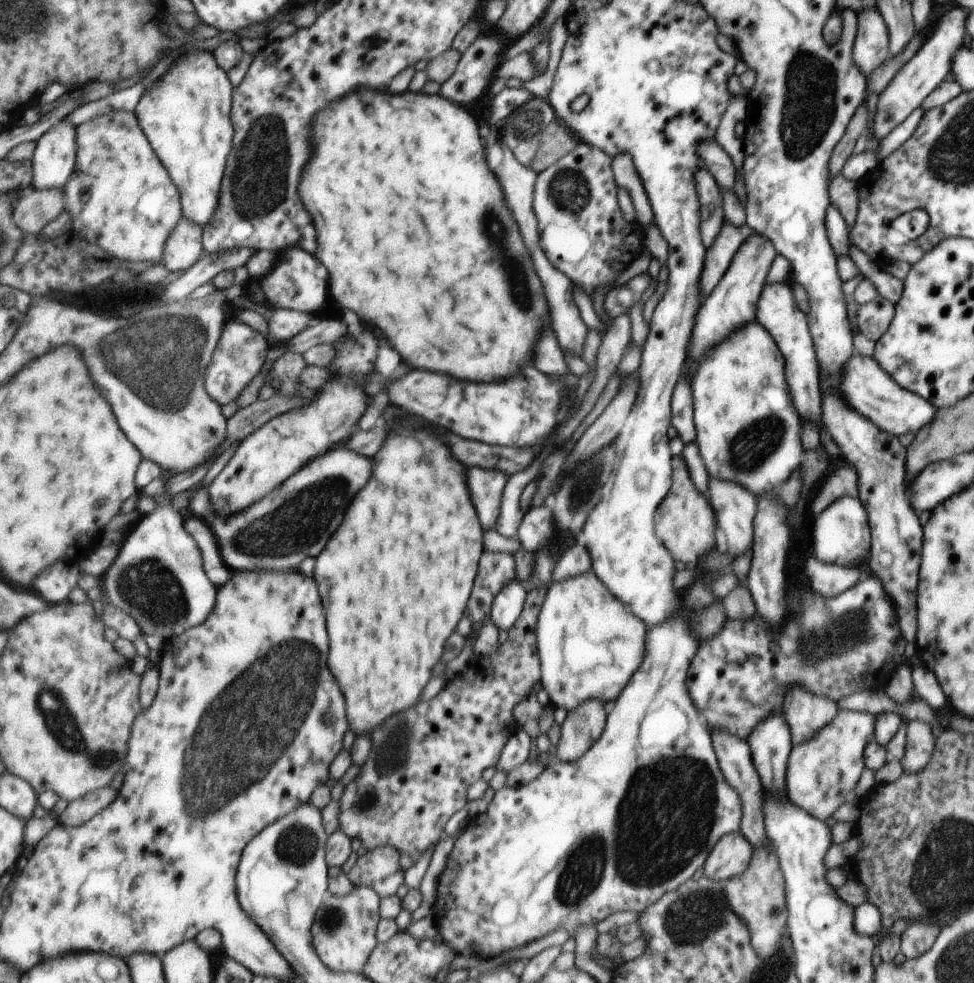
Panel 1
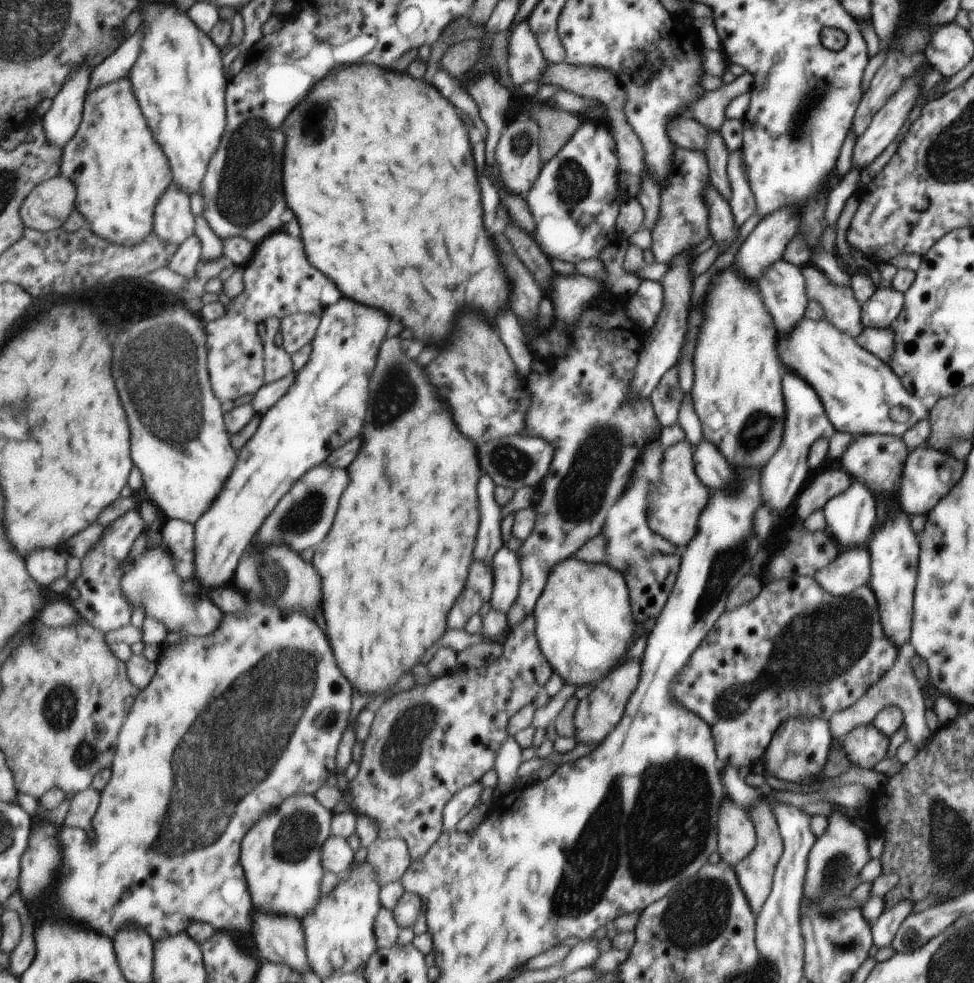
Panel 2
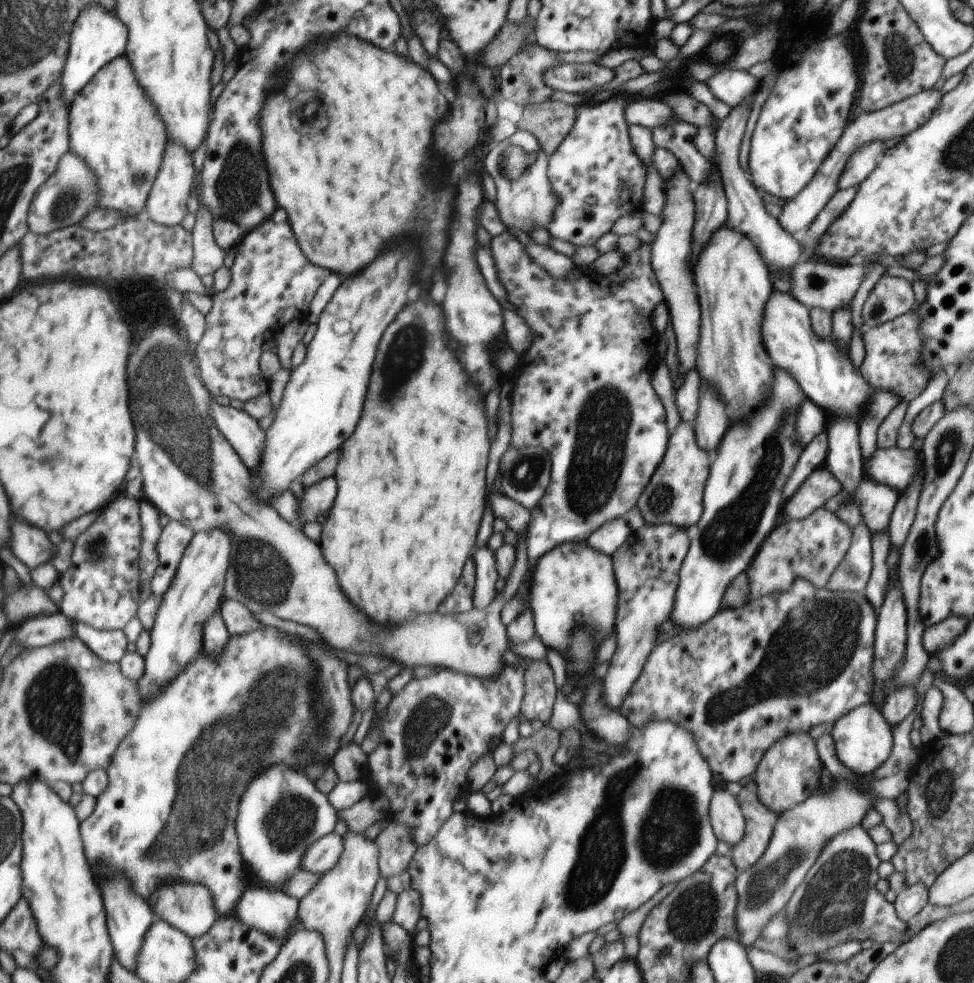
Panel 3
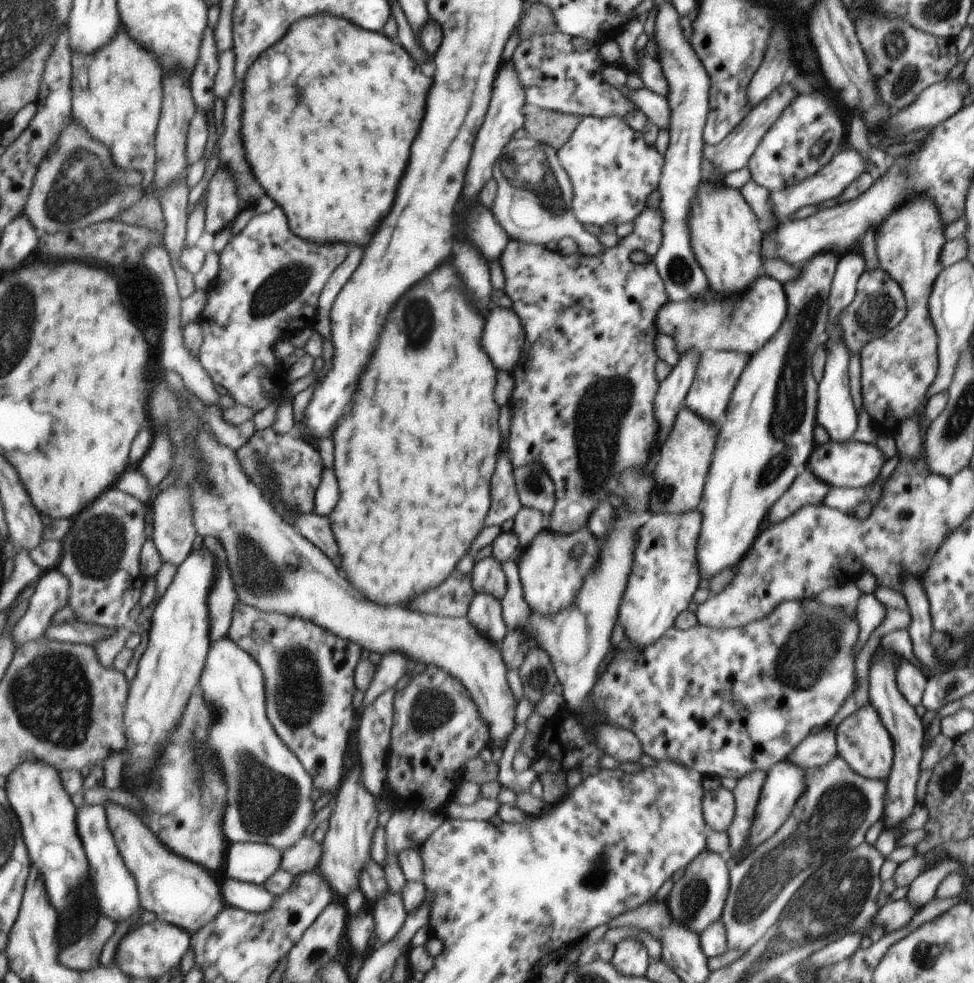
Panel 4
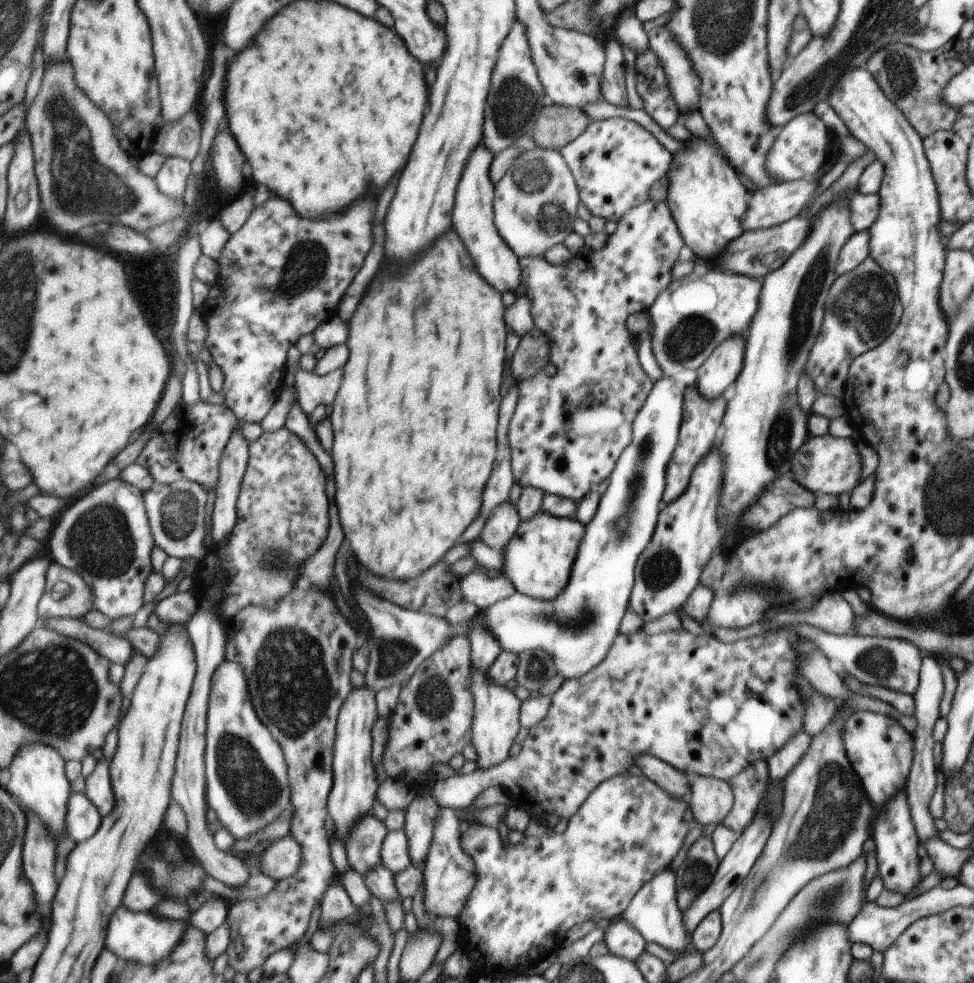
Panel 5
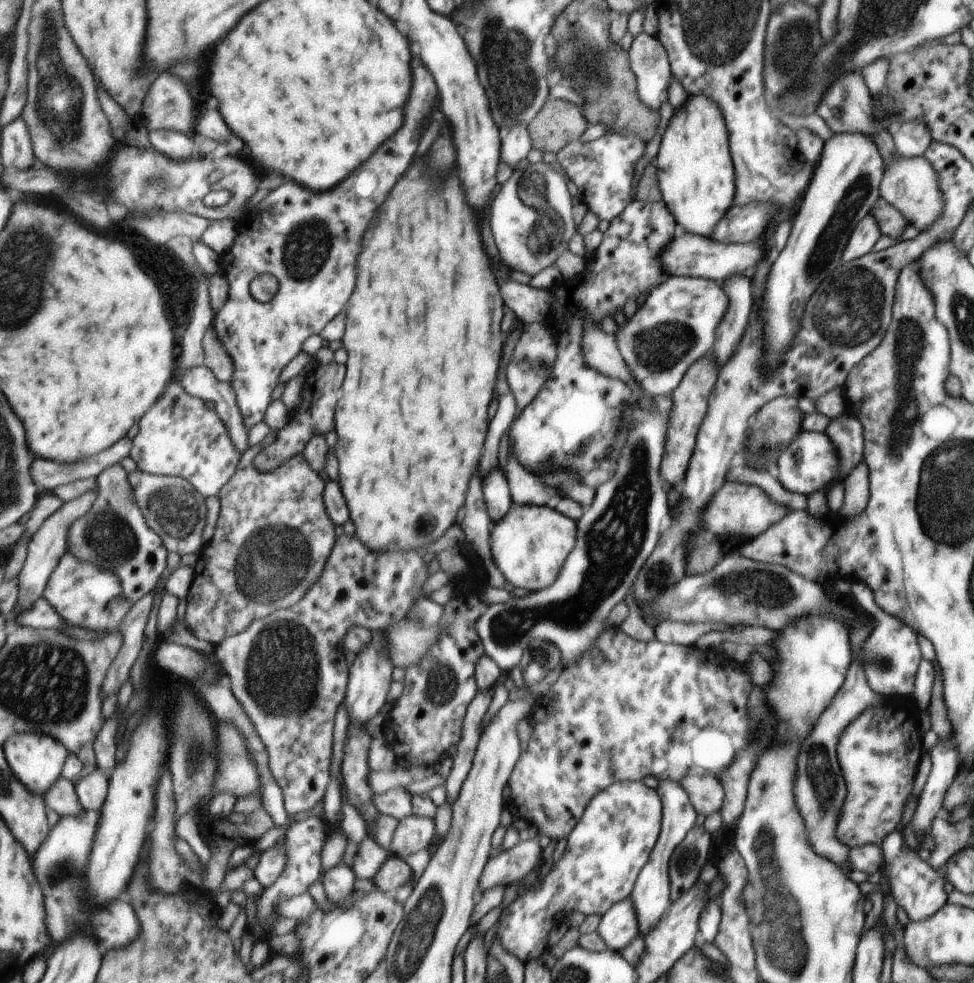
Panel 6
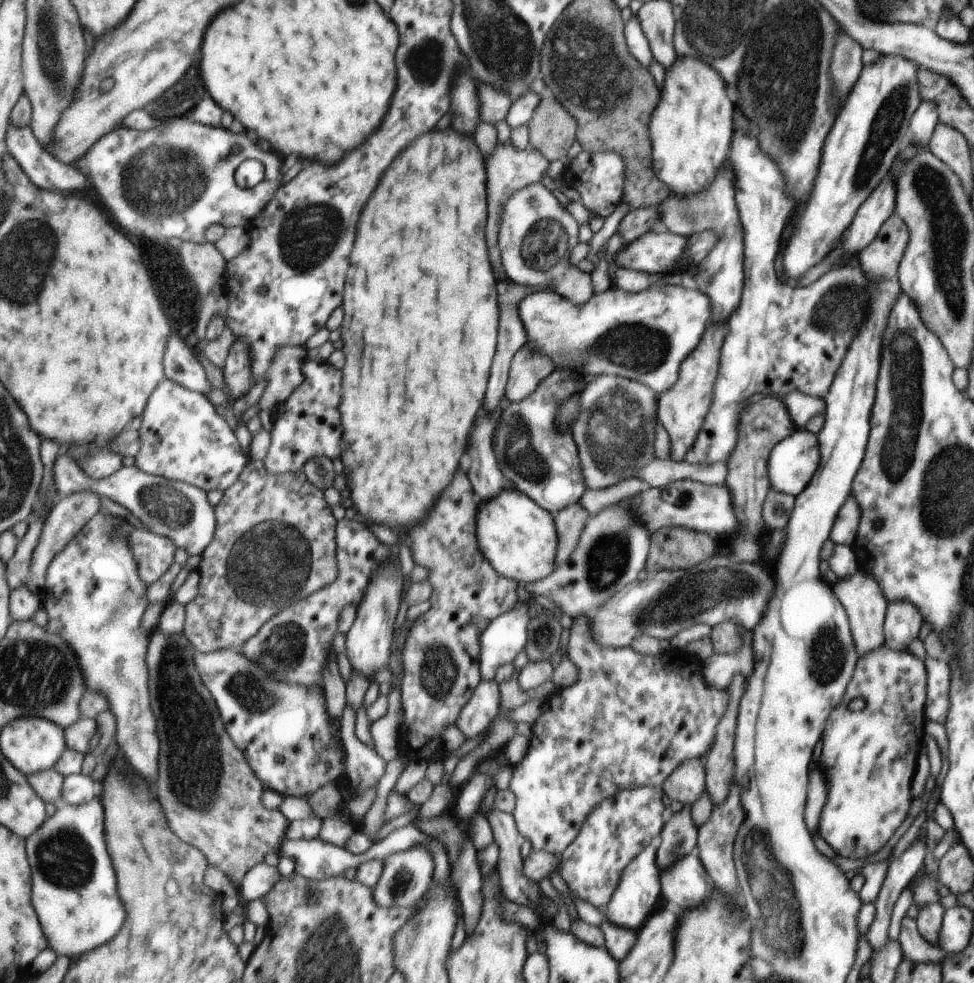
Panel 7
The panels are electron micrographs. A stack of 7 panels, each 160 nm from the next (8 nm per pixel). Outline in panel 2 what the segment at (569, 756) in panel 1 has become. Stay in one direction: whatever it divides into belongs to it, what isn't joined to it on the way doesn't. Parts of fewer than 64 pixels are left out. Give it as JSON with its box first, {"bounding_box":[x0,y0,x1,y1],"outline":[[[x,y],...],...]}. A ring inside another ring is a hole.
{"bounding_box":[573,660,641,743],"outline":[[[623,660],[621,666],[615,670],[610,670],[601,682],[596,682],[595,687],[581,700],[578,700],[574,710],[573,722],[576,728],[576,736],[573,738],[578,743],[599,742],[599,738],[607,736],[607,732],[613,730],[613,726],[619,722],[623,706],[631,692],[638,686],[637,680],[640,678],[641,664],[635,660]]]}

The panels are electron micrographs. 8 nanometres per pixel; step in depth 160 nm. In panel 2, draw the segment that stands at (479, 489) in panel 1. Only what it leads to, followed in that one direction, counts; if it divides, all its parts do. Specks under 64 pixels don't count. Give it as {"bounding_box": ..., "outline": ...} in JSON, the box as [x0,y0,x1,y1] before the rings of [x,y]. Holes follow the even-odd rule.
{"bounding_box":[473,474,502,565],"outline":[[[485,474],[481,476],[481,536],[477,536],[477,552],[473,560],[489,565],[493,555],[502,547],[500,537],[500,505],[493,500],[493,482]]]}

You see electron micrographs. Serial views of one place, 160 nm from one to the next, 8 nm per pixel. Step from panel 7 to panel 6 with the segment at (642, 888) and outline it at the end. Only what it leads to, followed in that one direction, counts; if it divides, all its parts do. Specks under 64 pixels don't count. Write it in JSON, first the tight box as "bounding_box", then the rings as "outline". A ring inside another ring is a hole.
{"bounding_box":[596,897,638,952],"outline":[[[629,897],[613,904],[599,920],[596,934],[603,940],[606,949],[618,952],[638,936],[637,922]]]}

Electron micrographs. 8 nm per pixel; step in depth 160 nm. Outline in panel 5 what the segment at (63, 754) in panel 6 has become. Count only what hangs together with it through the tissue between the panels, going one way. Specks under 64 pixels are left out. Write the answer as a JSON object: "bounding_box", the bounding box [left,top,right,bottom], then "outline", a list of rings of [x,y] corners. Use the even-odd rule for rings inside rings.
{"bounding_box":[4,743,72,837],"outline":[[[27,743],[21,747],[8,769],[8,779],[4,785],[27,810],[35,813],[49,828],[52,835],[61,836],[65,832],[68,837],[68,800],[72,794],[71,781],[66,773],[64,756],[52,746],[43,743]]]}

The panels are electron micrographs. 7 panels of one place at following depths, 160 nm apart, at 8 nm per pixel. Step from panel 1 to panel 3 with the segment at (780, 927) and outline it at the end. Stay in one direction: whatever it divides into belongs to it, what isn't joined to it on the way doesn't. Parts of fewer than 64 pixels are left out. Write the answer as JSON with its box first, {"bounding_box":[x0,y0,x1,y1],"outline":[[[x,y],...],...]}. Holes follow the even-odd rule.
{"bounding_box":[731,779,778,871],"outline":[[[753,779],[741,786],[735,797],[747,823],[742,839],[731,847],[731,859],[736,870],[742,871],[751,867],[764,854],[778,816],[761,804],[756,795],[756,782]]]}

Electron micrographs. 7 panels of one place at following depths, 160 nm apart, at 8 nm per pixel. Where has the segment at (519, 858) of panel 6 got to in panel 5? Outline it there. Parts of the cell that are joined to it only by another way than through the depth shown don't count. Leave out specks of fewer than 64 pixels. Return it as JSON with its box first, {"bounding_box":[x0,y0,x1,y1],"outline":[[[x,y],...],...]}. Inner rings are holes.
{"bounding_box":[422,807,475,918],"outline":[[[438,807],[430,847],[424,858],[422,868],[424,910],[428,915],[439,916],[439,918],[445,916],[455,918],[465,906],[467,896],[475,882],[473,860],[459,850],[459,822],[461,821],[457,819],[453,810]]]}

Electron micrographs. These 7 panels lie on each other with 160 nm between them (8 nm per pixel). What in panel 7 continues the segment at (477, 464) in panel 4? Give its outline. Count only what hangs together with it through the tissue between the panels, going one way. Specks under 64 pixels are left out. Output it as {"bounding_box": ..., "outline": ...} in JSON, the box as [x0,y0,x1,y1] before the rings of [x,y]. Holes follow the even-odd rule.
{"bounding_box":[341,130,497,528],"outline":[[[433,130],[425,132],[425,136],[411,142],[411,146],[393,160],[389,172],[381,178],[377,192],[369,198],[367,210],[361,214],[361,224],[357,226],[357,244],[353,250],[353,268],[349,268],[349,284],[345,285],[343,340],[347,366],[345,372],[345,404],[341,404],[341,416],[345,416],[345,456],[343,464],[347,470],[349,488],[353,492],[353,500],[359,512],[365,518],[371,518],[389,528],[401,526],[409,528],[419,520],[429,508],[435,496],[449,484],[459,458],[463,456],[467,434],[471,422],[475,418],[475,410],[483,402],[483,392],[487,384],[487,372],[491,366],[493,350],[495,350],[495,334],[497,334],[497,302],[495,302],[495,278],[487,260],[485,250],[485,168],[481,160],[481,152],[473,144],[471,138],[457,134],[453,130]]]}

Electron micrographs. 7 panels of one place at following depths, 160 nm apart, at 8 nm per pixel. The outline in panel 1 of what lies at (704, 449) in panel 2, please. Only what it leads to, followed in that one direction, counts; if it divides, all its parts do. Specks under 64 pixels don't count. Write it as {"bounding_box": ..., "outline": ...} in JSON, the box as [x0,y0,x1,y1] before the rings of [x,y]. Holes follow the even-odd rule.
{"bounding_box":[707,478,755,562],"outline":[[[707,478],[707,497],[709,502],[713,500],[712,508],[716,512],[716,520],[721,532],[720,545],[725,554],[731,556],[733,562],[738,556],[752,549],[753,532],[751,532],[751,520],[755,514],[755,498],[749,490],[741,488],[735,482]]]}

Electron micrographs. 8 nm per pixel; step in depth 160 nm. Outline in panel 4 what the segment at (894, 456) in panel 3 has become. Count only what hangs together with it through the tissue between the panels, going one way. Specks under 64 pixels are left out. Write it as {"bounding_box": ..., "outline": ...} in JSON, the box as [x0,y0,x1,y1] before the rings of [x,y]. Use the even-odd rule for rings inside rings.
{"bounding_box":[809,440,883,489],"outline":[[[847,440],[847,442],[825,442],[817,446],[817,452],[809,456],[809,470],[813,470],[815,478],[829,487],[856,489],[873,484],[876,476],[880,474],[881,464],[883,464],[883,454],[875,446],[861,444],[857,440]]]}

